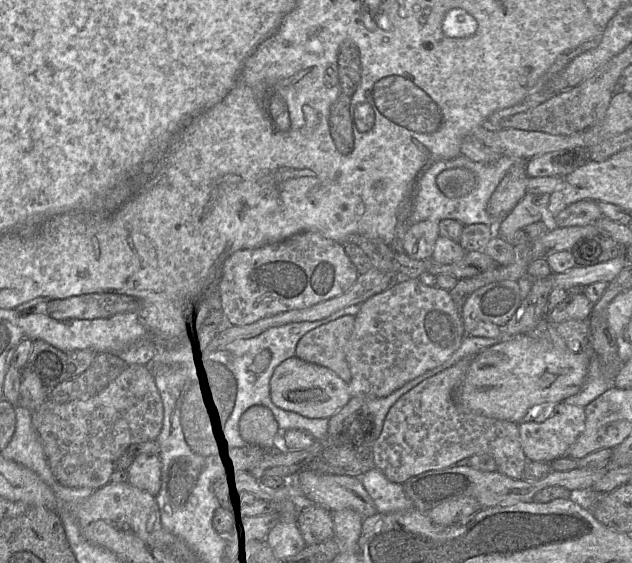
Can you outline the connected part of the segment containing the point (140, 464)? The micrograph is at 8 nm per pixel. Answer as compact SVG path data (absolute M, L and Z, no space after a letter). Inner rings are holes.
M140 454L128 469L128 482L156 496L161 484L161 461L158 455Z

